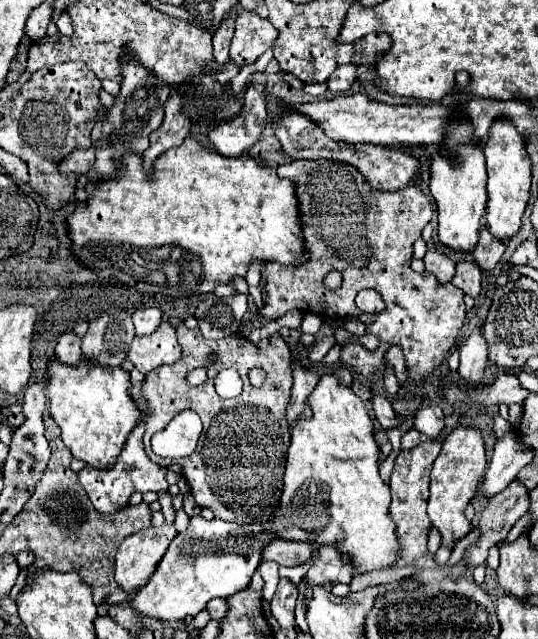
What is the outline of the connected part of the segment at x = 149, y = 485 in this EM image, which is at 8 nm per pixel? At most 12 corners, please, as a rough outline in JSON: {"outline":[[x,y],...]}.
{"outline":[[129,388],[141,416],[109,470],[79,472],[89,500],[113,514],[135,492],[169,488],[165,466],[143,448],[149,404]]}

